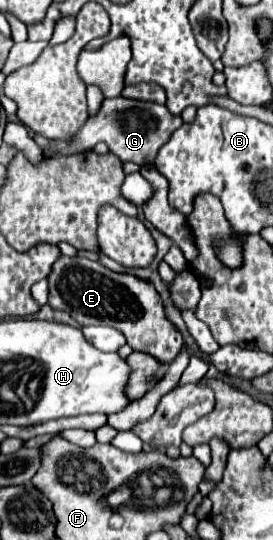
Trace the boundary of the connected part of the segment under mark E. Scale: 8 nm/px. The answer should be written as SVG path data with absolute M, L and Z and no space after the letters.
M61 256L49 274L49 306L69 312L83 326L111 326L125 334L135 352L145 352L163 364L171 364L183 348L183 336L165 318L163 302L153 284L131 274L117 274L87 258Z

